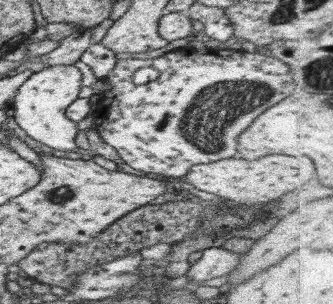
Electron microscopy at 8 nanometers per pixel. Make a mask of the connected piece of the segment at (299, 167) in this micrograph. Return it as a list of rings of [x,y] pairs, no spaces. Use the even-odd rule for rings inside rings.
[[[237,156],[216,160],[207,164],[196,164],[189,167],[183,175],[183,181],[197,190],[215,194],[223,200],[255,204],[275,200],[297,186],[307,186],[315,178],[315,164],[311,158],[291,158],[291,156],[265,156],[259,160],[239,160]]]

